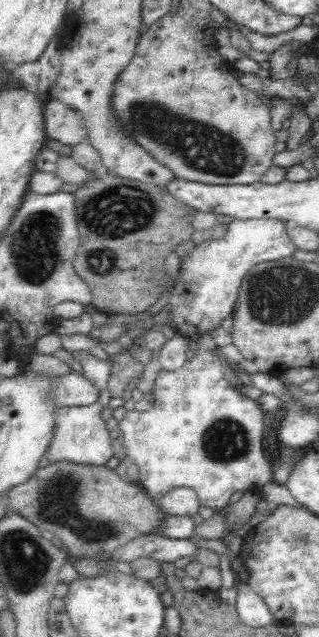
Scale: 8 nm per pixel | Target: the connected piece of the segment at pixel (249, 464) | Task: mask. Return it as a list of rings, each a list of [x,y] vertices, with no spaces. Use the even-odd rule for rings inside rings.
[[[199,347],[197,353],[194,353],[193,358],[186,360],[185,365],[175,371],[167,371],[161,369],[157,374],[156,383],[154,385],[152,393],[154,394],[155,403],[146,411],[126,410],[126,414],[123,419],[118,421],[118,427],[121,429],[121,451],[126,454],[127,461],[133,464],[137,464],[139,470],[139,485],[151,499],[159,499],[162,495],[165,495],[169,490],[176,487],[188,487],[193,489],[198,495],[199,503],[201,506],[207,505],[215,511],[222,511],[224,507],[229,503],[229,498],[233,493],[242,491],[246,492],[253,487],[263,487],[266,483],[269,483],[273,477],[272,463],[267,461],[263,454],[263,433],[265,425],[268,422],[269,415],[263,412],[261,405],[257,400],[250,399],[245,395],[241,395],[235,391],[234,387],[229,385],[227,379],[225,379],[224,368],[219,361],[219,357],[215,356],[211,350],[207,348]]]

